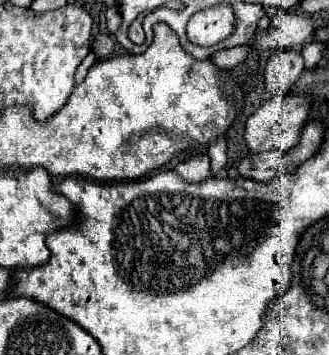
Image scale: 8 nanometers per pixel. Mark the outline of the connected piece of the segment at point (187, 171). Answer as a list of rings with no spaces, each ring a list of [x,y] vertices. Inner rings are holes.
[[[190,155],[188,159],[180,161],[174,171],[186,179],[186,183],[200,183],[202,179],[208,179],[212,177],[212,171],[210,171],[210,159],[208,155]]]

